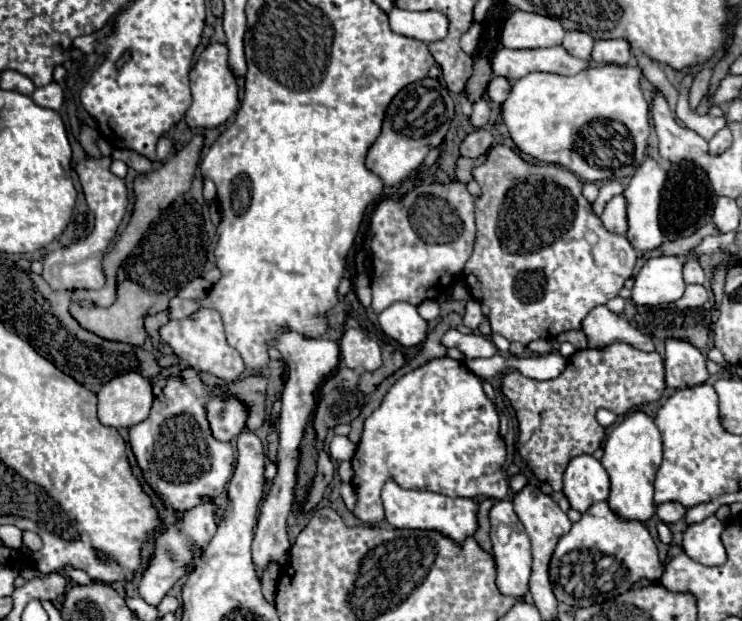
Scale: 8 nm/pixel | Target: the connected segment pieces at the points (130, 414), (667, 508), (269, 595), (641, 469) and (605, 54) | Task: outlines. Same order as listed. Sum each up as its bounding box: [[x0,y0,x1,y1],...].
[[98,372,152,428],[656,502,686,524],[262,564,280,604],[602,410,662,522],[592,40,630,64]]

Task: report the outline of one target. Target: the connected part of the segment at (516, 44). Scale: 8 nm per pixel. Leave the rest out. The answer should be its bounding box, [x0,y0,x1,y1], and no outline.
[502,10,564,48]

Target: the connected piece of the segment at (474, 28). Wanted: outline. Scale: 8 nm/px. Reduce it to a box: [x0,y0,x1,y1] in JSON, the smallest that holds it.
[460,22,481,54]

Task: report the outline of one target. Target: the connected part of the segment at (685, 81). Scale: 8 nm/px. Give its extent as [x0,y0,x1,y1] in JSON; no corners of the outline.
[676,76,726,140]

